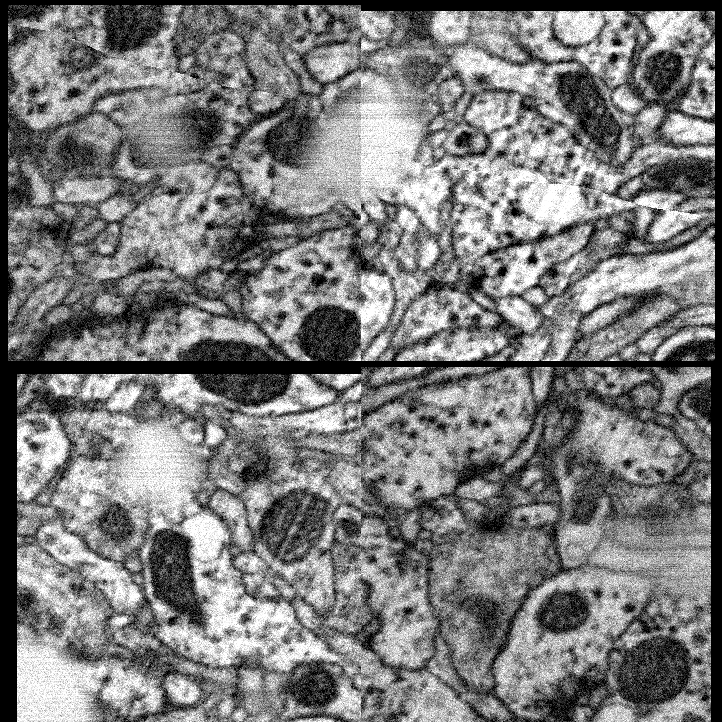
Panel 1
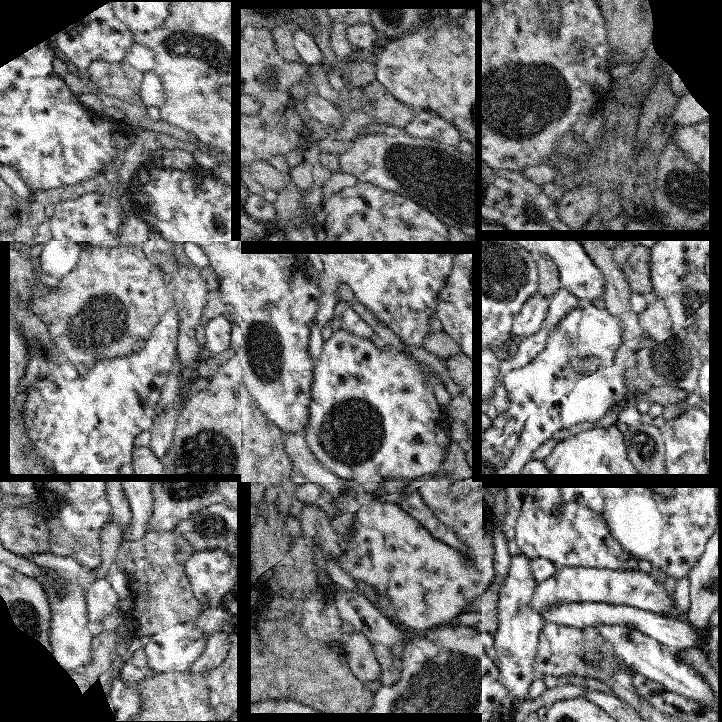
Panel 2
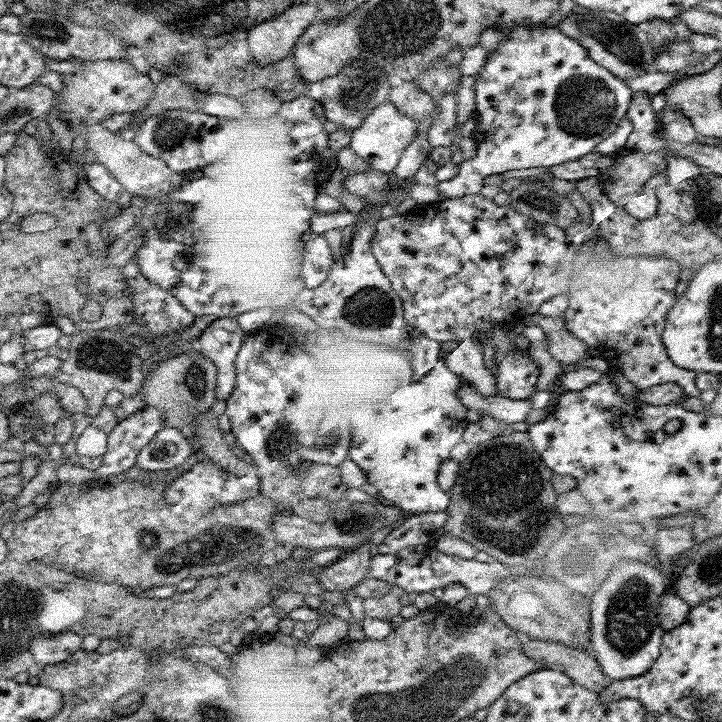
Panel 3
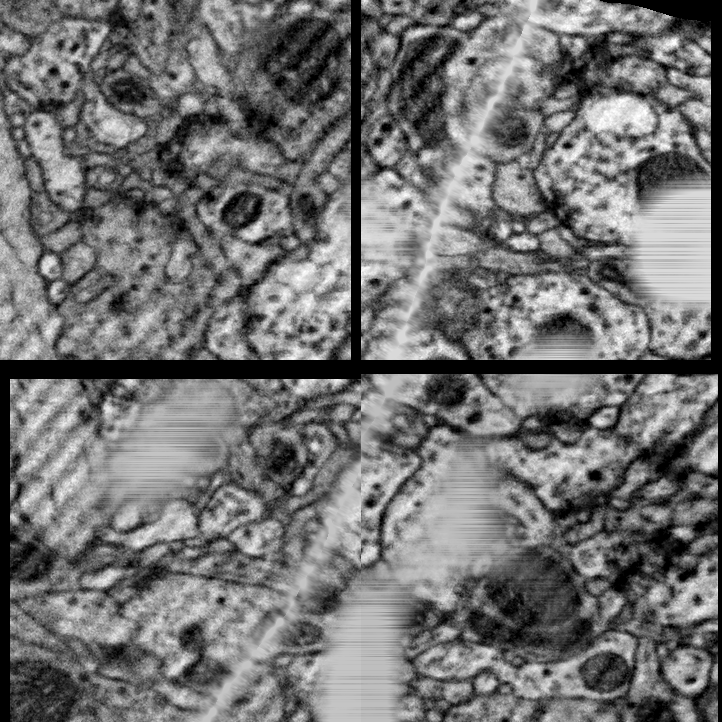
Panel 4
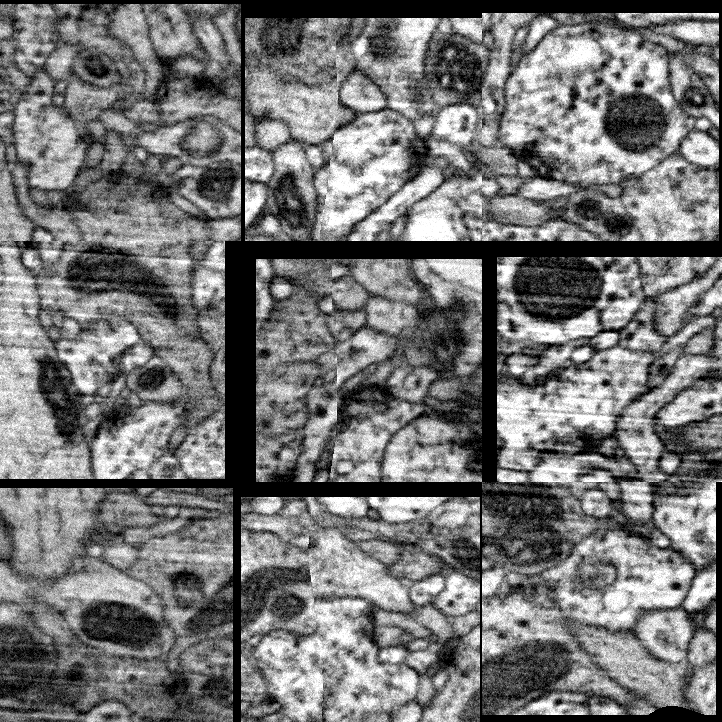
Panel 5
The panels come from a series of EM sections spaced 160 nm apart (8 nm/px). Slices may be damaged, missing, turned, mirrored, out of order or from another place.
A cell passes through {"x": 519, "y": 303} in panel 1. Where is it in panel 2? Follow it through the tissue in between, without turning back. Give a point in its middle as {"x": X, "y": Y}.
{"x": 519, "y": 623}

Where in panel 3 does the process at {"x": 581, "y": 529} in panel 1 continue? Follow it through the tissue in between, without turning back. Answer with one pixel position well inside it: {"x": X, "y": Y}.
{"x": 655, "y": 476}

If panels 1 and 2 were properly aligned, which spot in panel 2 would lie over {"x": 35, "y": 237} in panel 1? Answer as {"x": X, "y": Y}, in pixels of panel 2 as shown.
{"x": 274, "y": 120}

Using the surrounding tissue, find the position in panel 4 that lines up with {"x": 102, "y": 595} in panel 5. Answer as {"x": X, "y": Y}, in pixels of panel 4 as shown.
{"x": 124, "y": 634}

